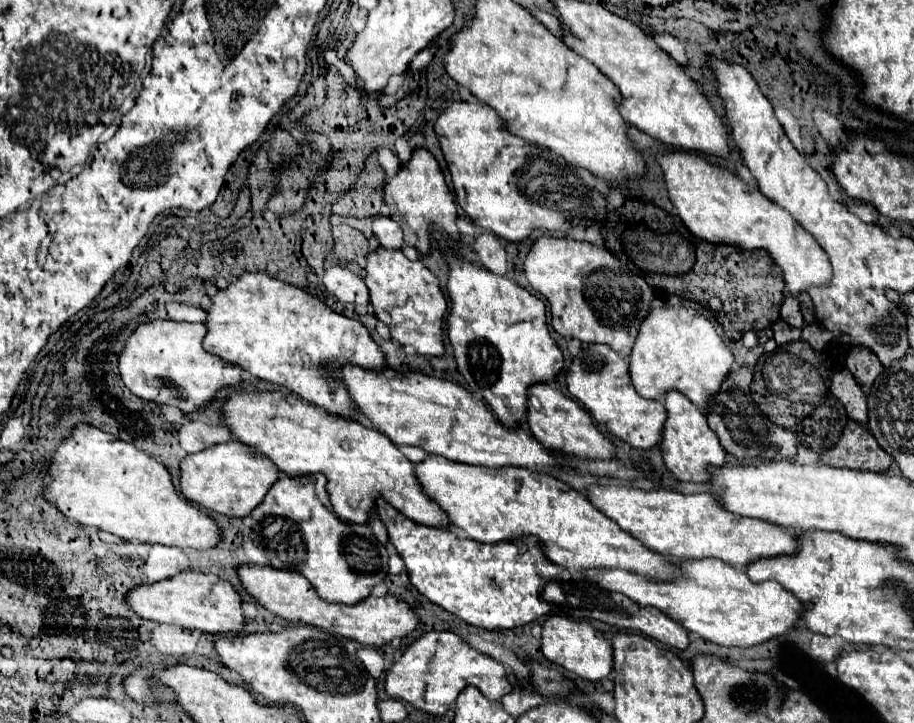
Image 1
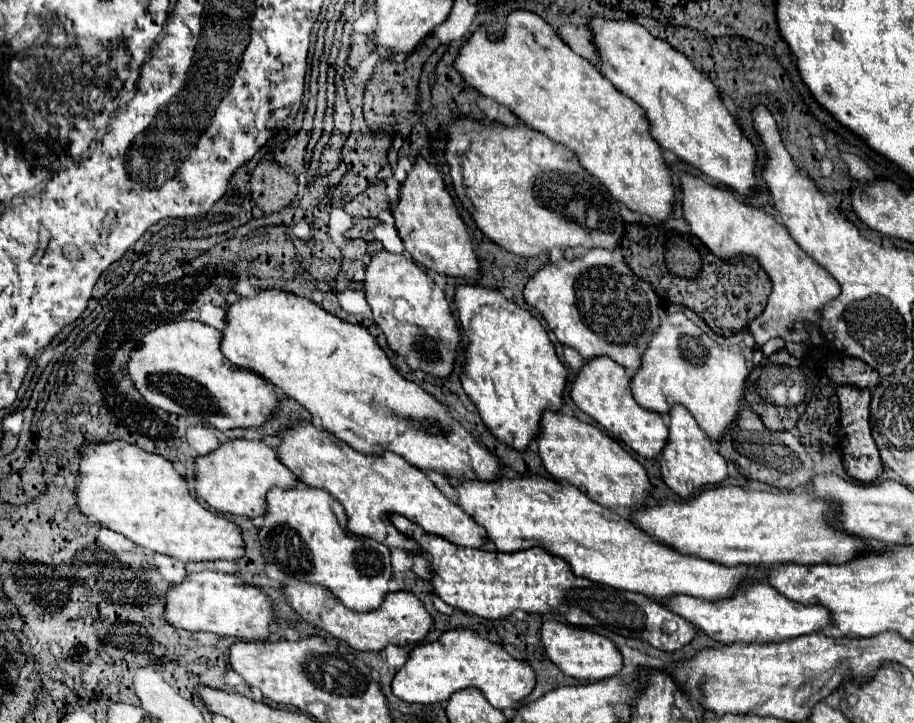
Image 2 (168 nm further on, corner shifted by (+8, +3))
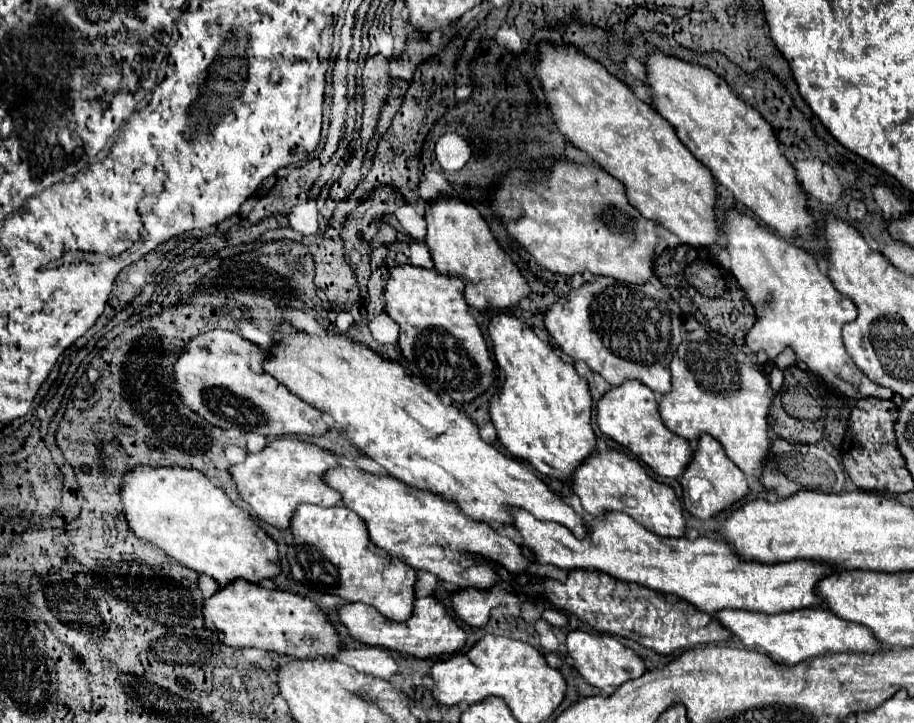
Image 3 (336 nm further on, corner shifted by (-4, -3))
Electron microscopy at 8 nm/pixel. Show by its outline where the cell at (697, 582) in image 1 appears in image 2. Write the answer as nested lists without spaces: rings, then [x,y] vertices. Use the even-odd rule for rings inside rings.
[[[756,582],[752,586],[742,586],[736,594],[736,598],[720,600],[720,602],[708,602],[698,600],[692,596],[672,596],[668,602],[664,602],[672,612],[684,616],[688,622],[692,622],[696,628],[704,630],[712,640],[722,644],[734,644],[734,642],[784,642],[802,634],[812,634],[816,630],[822,630],[832,624],[832,616],[824,606],[804,606],[798,602],[788,600],[776,588],[764,582]]]

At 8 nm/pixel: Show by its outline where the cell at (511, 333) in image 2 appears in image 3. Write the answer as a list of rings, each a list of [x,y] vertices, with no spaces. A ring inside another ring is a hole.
[[[496,312],[488,324],[488,336],[492,340],[492,354],[498,368],[496,394],[492,394],[490,418],[498,432],[502,446],[516,458],[528,462],[534,470],[544,476],[570,480],[574,468],[596,450],[596,436],[590,426],[592,416],[592,398],[588,392],[588,382],[578,376],[572,364],[564,362],[554,348],[550,348],[534,330],[516,318],[512,312]]]

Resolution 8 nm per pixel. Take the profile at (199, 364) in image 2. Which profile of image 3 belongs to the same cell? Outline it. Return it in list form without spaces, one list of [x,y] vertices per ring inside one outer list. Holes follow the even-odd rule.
[[[210,330],[206,334],[200,334],[192,338],[186,348],[180,352],[180,356],[174,362],[174,390],[180,394],[180,400],[186,408],[196,412],[198,416],[204,416],[210,424],[224,428],[224,430],[240,430],[244,432],[256,432],[262,436],[286,436],[286,434],[324,434],[330,426],[324,422],[322,414],[308,406],[304,400],[294,396],[284,384],[280,384],[276,378],[264,372],[262,362],[264,362],[266,352],[252,344],[250,340],[238,336],[236,332],[230,330]]]

